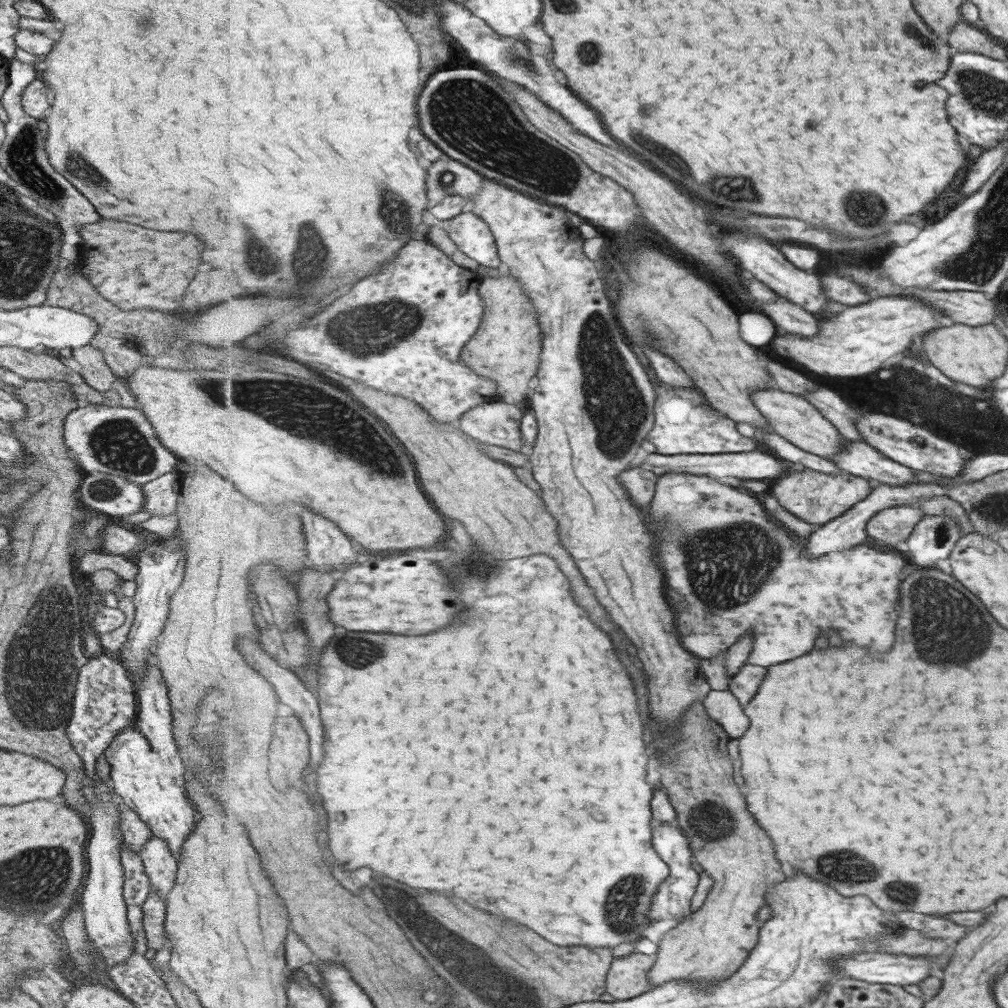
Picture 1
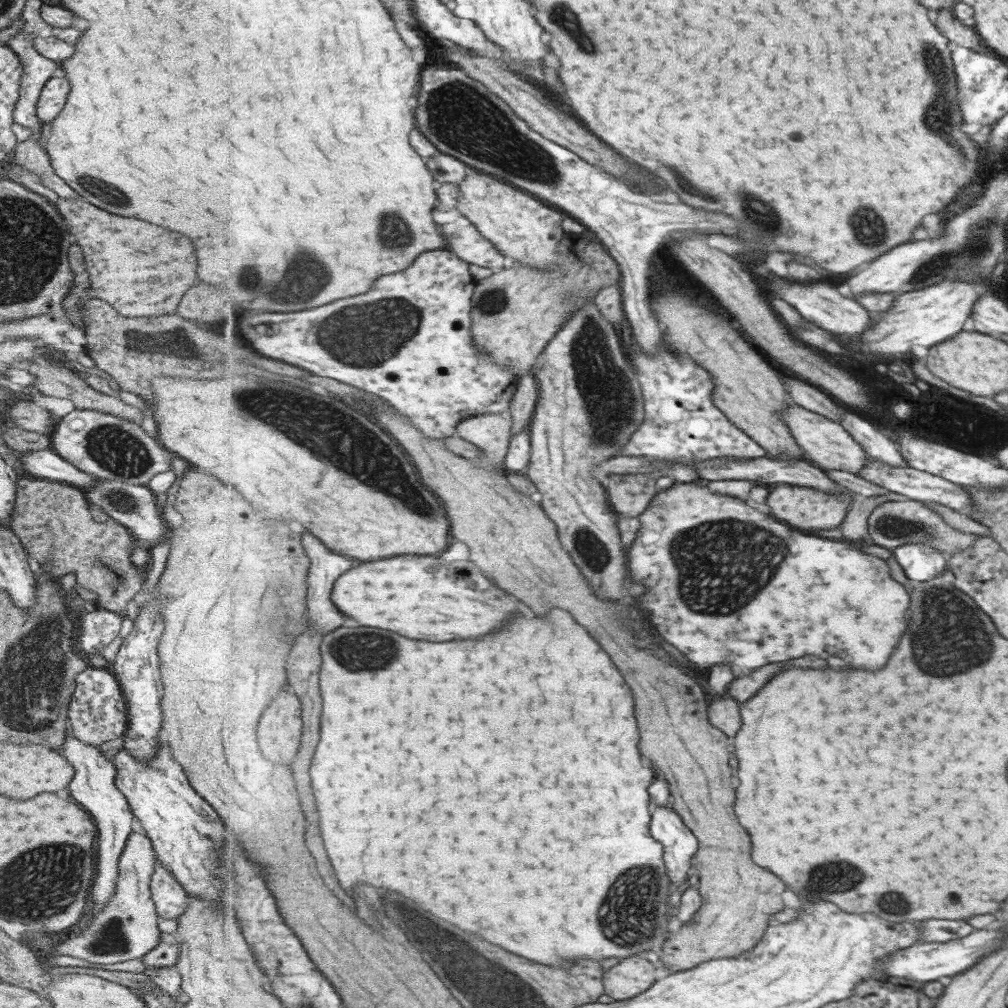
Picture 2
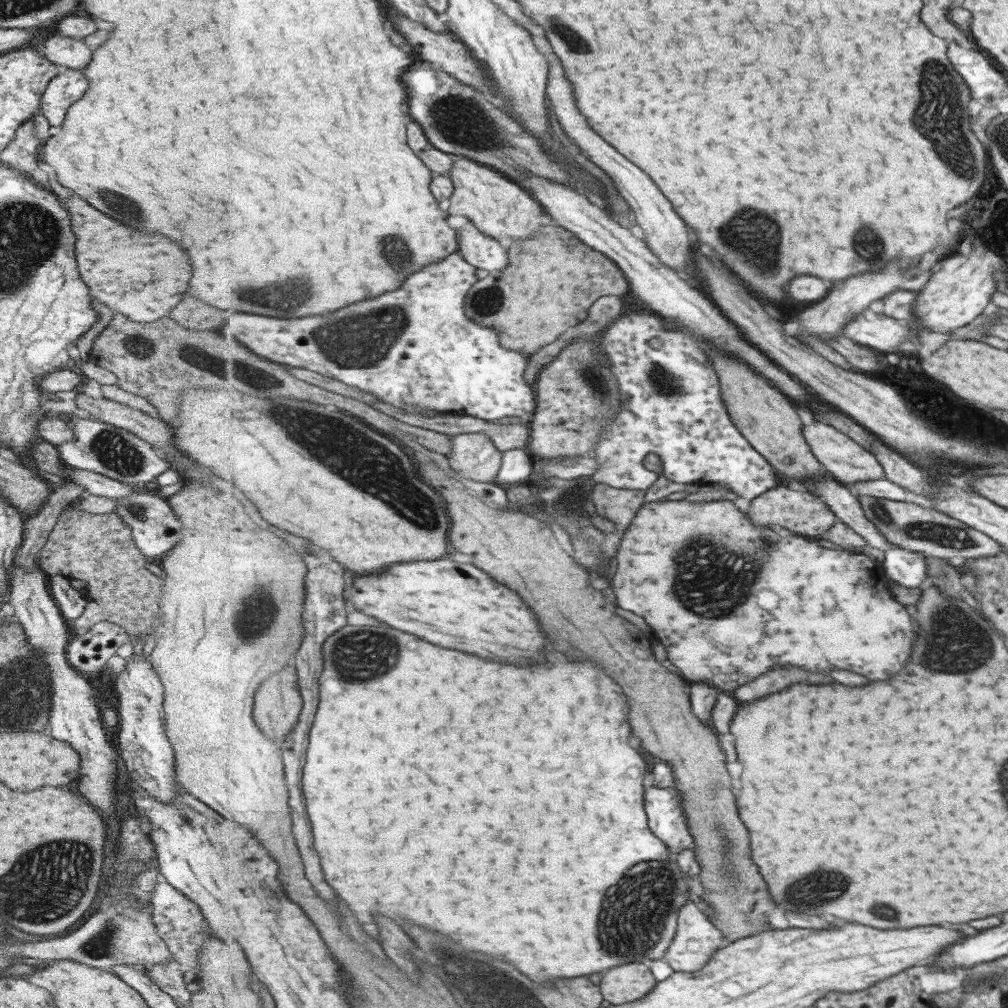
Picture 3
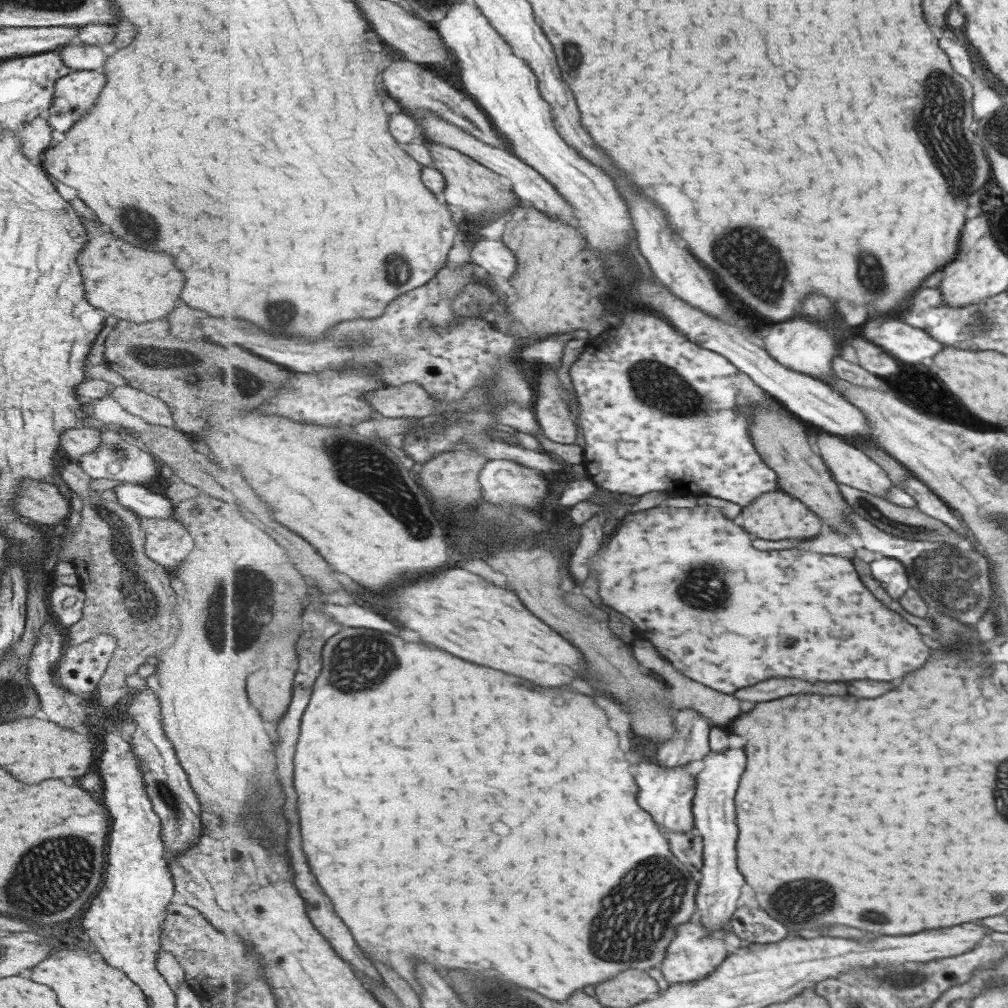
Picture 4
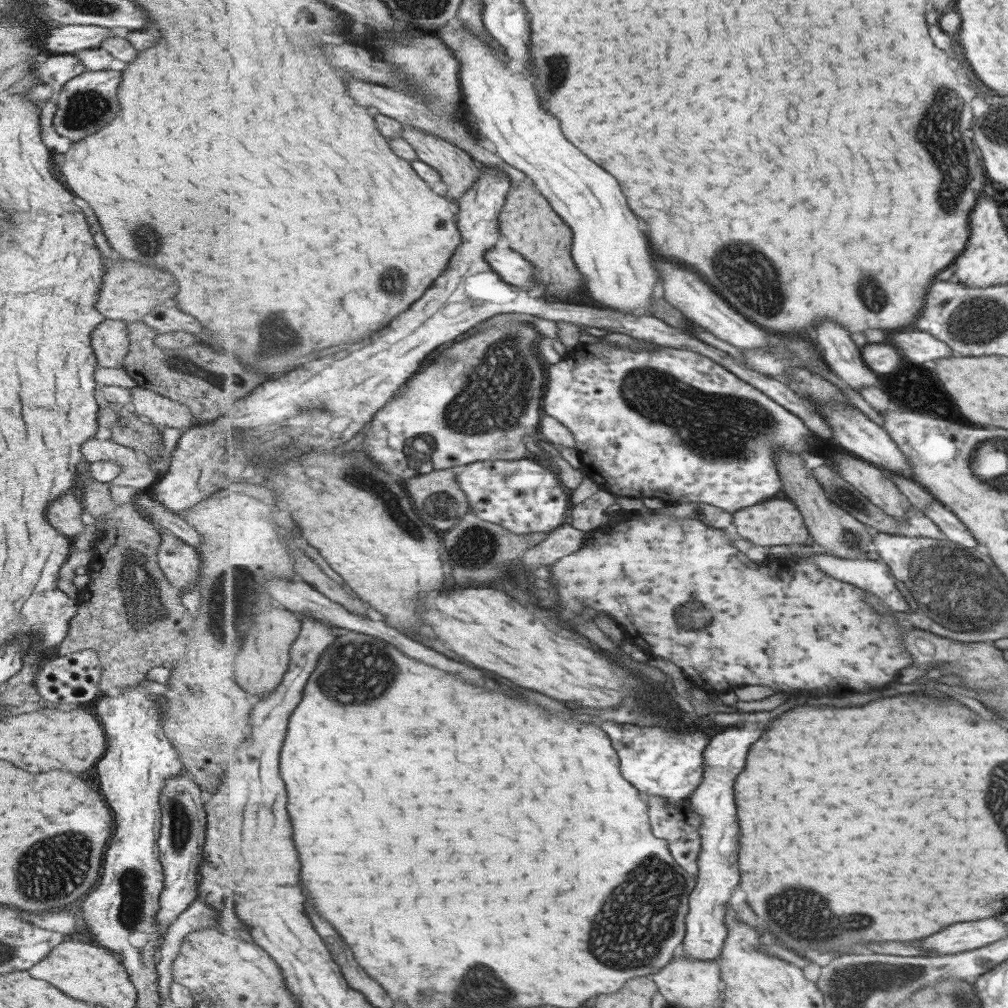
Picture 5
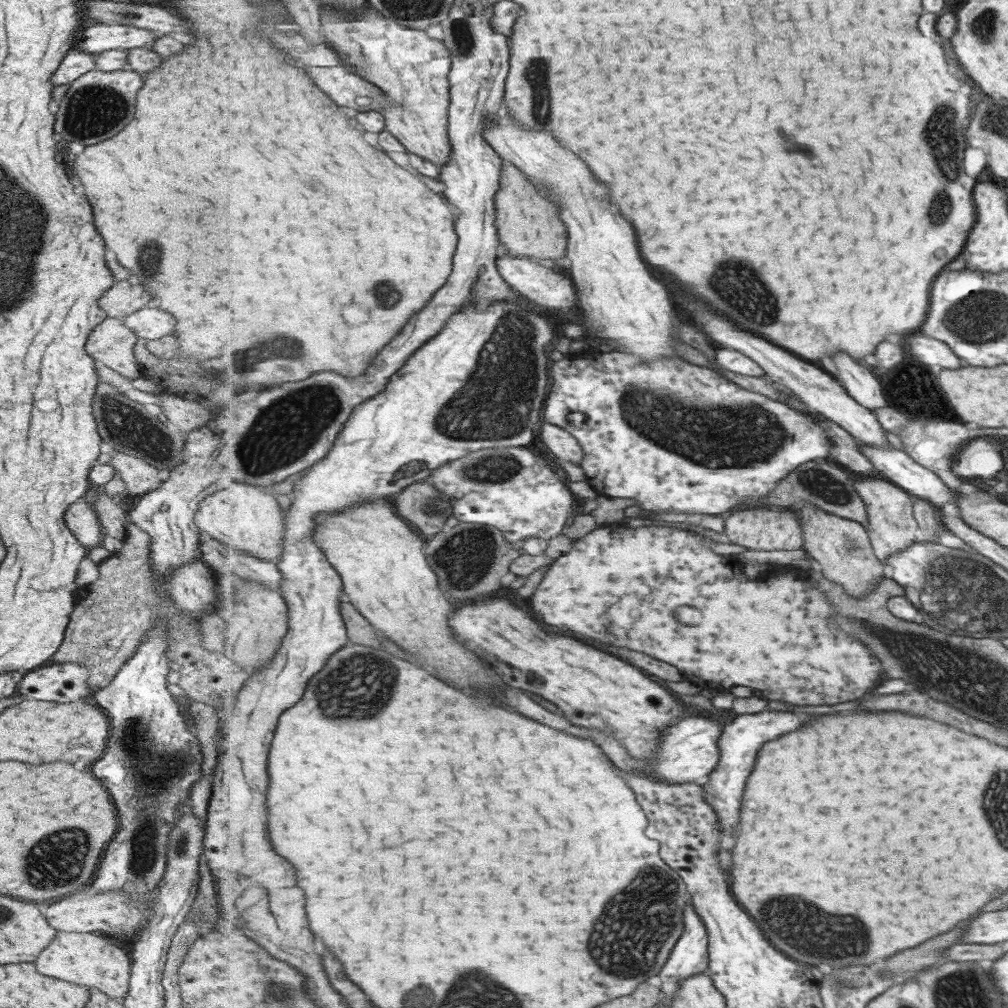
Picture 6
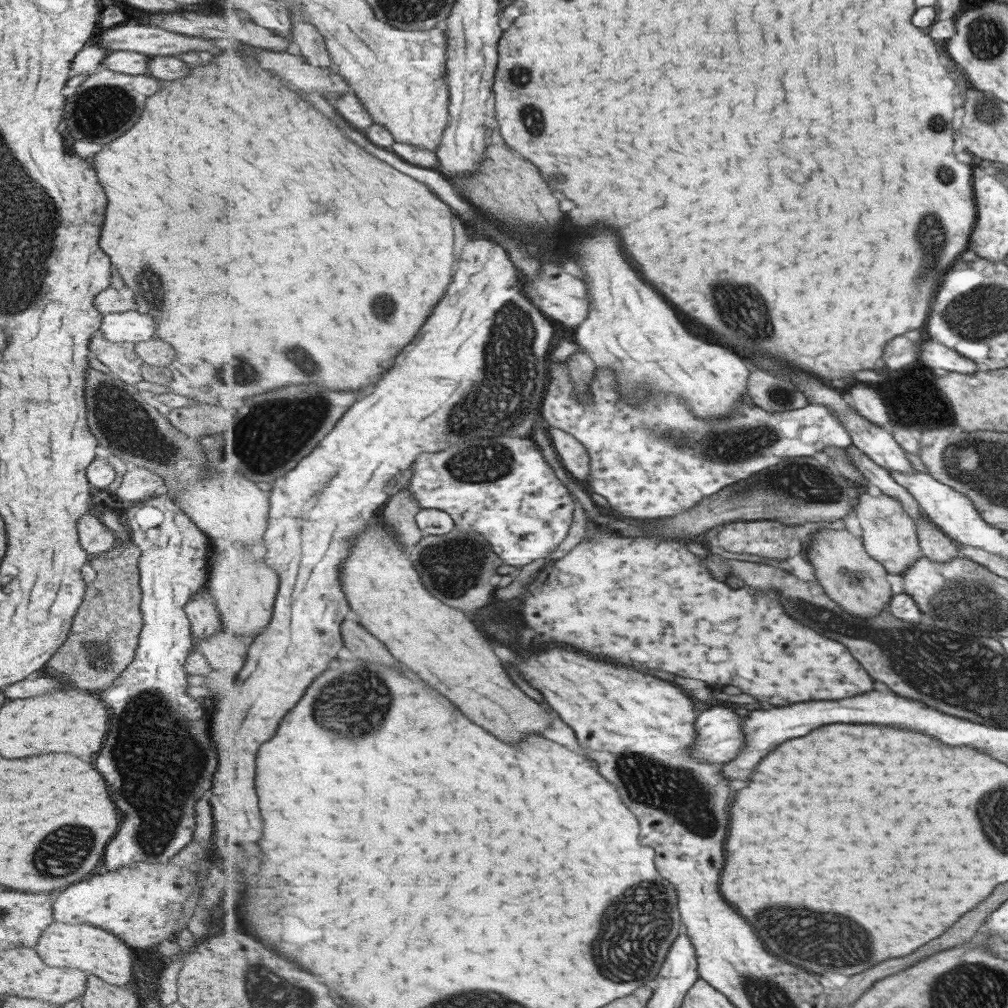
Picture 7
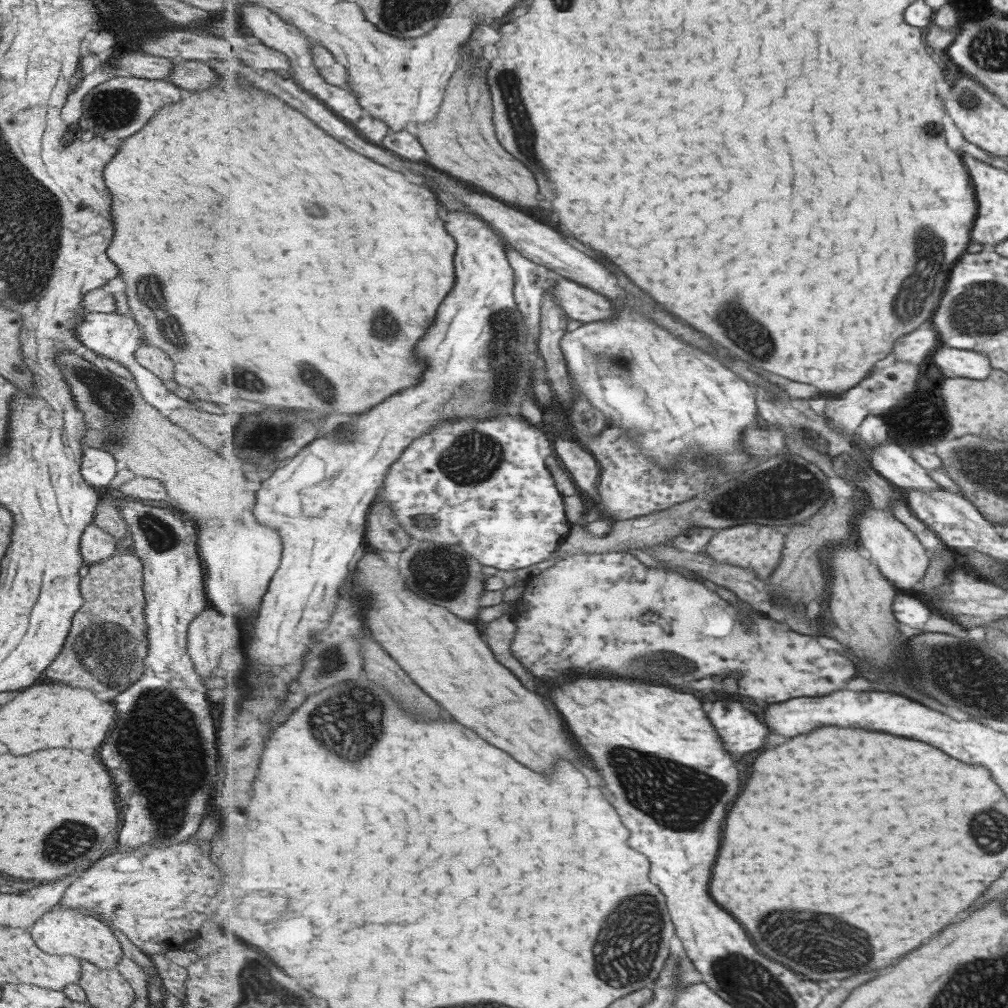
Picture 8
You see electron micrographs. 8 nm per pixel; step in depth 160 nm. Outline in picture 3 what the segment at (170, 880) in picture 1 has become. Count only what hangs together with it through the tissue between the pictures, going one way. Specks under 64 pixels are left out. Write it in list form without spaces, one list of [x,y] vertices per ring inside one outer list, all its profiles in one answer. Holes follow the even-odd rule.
[[[158,876],[155,881],[149,900],[153,922],[157,936],[166,944],[171,958],[177,961],[182,969],[196,970],[196,958],[202,947],[202,940],[213,935],[211,929],[206,926],[206,920],[201,916],[200,909],[184,894],[175,890],[164,878]]]

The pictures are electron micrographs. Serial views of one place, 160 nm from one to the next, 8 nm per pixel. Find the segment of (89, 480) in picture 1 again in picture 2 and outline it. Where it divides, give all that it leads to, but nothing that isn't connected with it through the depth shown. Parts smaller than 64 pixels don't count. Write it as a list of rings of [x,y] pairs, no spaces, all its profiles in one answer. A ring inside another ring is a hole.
[[[114,478],[100,479],[92,487],[83,490],[83,493],[89,506],[99,508],[109,518],[124,526],[134,540],[137,540],[147,550],[157,546],[161,538],[167,534],[160,509],[155,505],[155,494],[145,485],[130,485],[125,481],[116,481]]]

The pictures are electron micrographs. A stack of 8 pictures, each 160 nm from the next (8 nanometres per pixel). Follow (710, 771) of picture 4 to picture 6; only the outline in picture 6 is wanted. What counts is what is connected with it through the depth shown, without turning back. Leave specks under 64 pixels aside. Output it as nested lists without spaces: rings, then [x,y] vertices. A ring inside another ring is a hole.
[[[761,712],[761,714],[743,714],[733,724],[725,724],[725,731],[720,736],[721,758],[715,770],[702,782],[704,798],[713,806],[713,809],[717,808],[716,813],[720,817],[721,828],[729,830],[731,834],[739,830],[741,800],[743,800],[745,784],[749,774],[753,772],[755,760],[763,744],[805,726],[809,720],[815,720],[815,716],[811,718],[811,716],[791,714],[791,712]],[[693,901],[688,902],[684,918],[683,936],[659,974],[662,982],[661,1002],[665,1004],[668,1003],[667,999],[674,997],[682,980],[707,971],[710,966],[708,926]]]

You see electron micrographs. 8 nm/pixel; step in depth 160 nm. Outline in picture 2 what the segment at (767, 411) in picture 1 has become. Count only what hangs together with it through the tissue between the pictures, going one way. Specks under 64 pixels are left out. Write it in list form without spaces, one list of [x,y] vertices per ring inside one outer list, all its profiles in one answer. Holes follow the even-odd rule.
[[[795,403],[784,408],[780,418],[791,429],[792,435],[804,454],[819,468],[846,470],[857,475],[861,474],[864,466],[868,463],[868,452],[853,438],[852,433],[841,422],[831,420],[821,413],[813,412]]]

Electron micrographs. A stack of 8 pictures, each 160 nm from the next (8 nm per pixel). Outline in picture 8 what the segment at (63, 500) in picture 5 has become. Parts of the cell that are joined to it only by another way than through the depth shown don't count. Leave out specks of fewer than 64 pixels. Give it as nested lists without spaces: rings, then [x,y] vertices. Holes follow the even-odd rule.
[[[93,522],[83,529],[80,538],[80,555],[85,564],[90,565],[107,560],[115,554],[116,547],[113,537]]]

